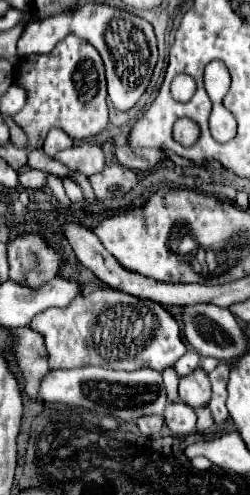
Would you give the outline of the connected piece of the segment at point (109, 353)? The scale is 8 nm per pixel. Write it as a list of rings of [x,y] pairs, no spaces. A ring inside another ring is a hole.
[[[97,289],[87,297],[79,297],[75,305],[65,307],[65,309],[47,309],[45,313],[33,317],[31,329],[43,335],[51,369],[101,365],[101,367],[119,369],[119,371],[137,371],[143,367],[153,367],[157,371],[163,371],[171,367],[187,351],[181,339],[179,323],[159,303],[139,299],[139,297],[113,291],[113,289]]]

